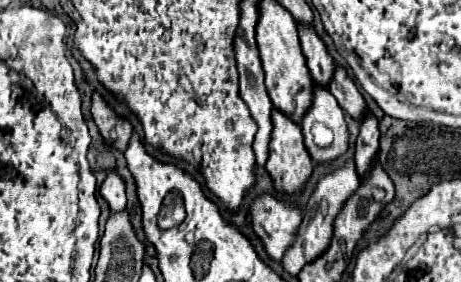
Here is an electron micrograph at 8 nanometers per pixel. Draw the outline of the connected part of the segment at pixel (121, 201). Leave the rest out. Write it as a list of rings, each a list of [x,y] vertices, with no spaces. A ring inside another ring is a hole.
[[[110,172],[104,180],[104,184],[100,186],[100,196],[108,202],[110,206],[110,214],[116,214],[118,210],[126,208],[126,192],[124,192],[124,182],[118,174]]]

